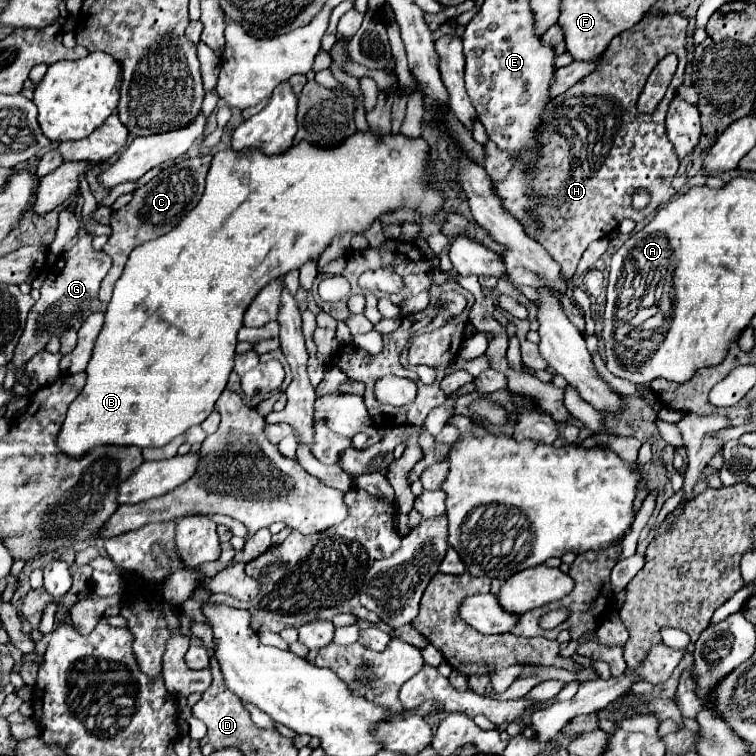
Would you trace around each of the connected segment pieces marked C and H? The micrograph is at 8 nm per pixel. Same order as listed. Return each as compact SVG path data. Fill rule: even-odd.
M209 153L177 159L173 167L161 169L161 173L157 177L153 177L147 185L135 189L133 199L131 199L129 205L121 207L119 211L113 211L113 215L111 215L111 237L103 247L103 251L113 261L113 267L109 269L107 277L101 283L101 289L99 289L99 299L101 301L111 299L113 285L121 277L129 253L137 245L141 245L149 239L157 239L157 237L165 235L167 231L171 231L199 203L199 199L203 195L203 189L205 189L205 177L207 177L207 171L209 171L209 163L211 163Z
M649 15L633 29L617 35L593 73L561 97L555 97L555 101L549 101L541 119L541 157L533 175L525 173L521 161L515 161L509 153L499 151L495 143L487 141L483 167L493 179L503 207L519 219L525 231L561 265L565 281L573 277L583 251L593 241L607 237L623 219L641 223L677 193L671 181L679 161L665 133L665 115L675 97L675 89L683 81L687 65L685 35L687 19L681 15ZM669 53L679 57L679 67L667 93L653 113L641 113L637 99L643 85L653 67ZM567 137L571 137L571 141ZM639 187L649 189L651 203L643 211L633 211L631 193ZM527 211L533 211L541 219L541 231L535 231Z

